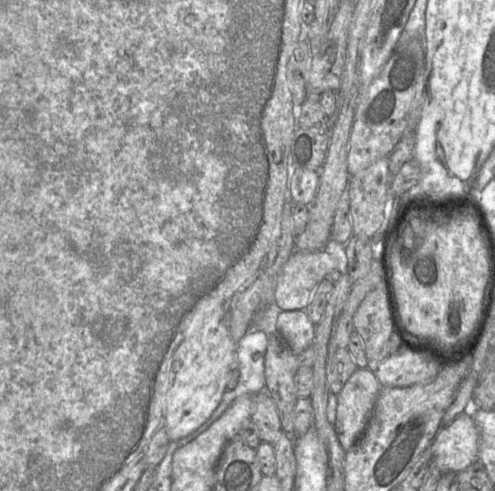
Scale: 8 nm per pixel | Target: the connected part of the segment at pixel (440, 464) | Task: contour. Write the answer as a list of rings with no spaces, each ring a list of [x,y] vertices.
[[[472,412],[442,426],[431,444],[432,462],[440,473],[458,473],[478,461],[479,429]]]

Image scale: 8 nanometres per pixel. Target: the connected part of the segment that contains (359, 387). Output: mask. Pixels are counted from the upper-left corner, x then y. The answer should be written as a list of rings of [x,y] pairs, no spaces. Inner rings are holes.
[[[358,368],[338,394],[335,430],[347,452],[364,432],[375,407],[381,385],[368,368]]]

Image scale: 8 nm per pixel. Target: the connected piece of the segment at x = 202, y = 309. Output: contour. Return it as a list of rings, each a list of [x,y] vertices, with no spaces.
[[[201,297],[192,311],[192,322],[176,349],[171,367],[171,383],[164,428],[171,441],[179,441],[198,429],[219,406],[227,389],[228,373],[238,368],[237,342],[226,325],[227,308],[219,297]]]

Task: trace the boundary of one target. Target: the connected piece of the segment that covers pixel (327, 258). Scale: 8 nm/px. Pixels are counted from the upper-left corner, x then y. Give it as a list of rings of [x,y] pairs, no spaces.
[[[295,250],[277,278],[275,303],[282,311],[306,309],[317,286],[334,270],[337,262],[326,251]]]

